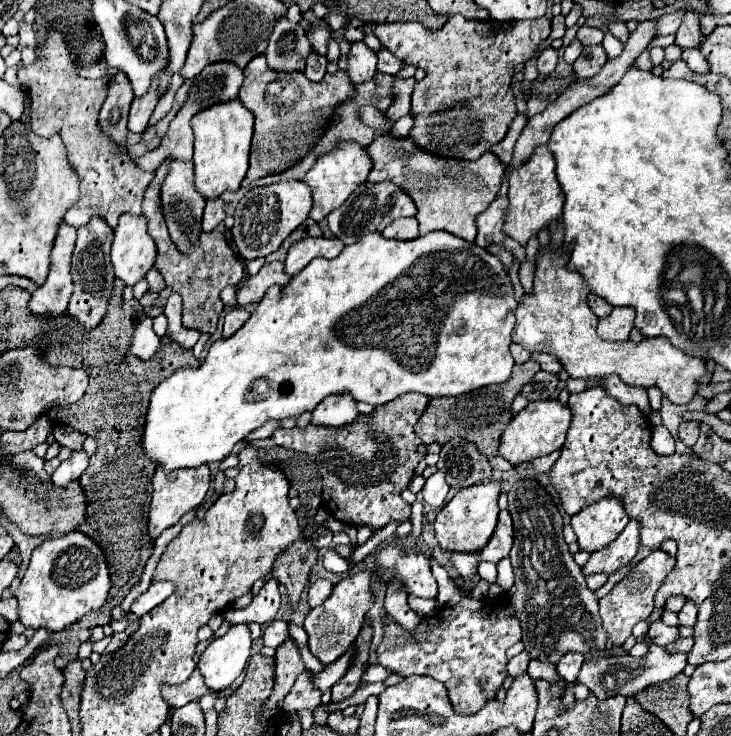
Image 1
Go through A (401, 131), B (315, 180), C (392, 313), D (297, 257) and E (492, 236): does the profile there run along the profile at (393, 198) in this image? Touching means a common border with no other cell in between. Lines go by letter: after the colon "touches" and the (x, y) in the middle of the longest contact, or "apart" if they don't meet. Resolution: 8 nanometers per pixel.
A: apart
B: touches (346, 198)
C: touches (364, 236)
D: touches (340, 239)
E: apart

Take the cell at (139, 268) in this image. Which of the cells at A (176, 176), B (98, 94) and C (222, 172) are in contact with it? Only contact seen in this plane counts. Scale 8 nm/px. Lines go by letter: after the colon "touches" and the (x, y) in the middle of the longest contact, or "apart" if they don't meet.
A: apart
B: touches (125, 213)
C: apart

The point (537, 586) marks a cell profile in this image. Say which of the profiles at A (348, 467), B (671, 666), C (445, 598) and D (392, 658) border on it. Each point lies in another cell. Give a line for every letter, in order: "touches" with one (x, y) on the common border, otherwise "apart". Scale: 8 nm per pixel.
A: apart
B: touches (618, 655)
C: apart
D: touches (516, 615)

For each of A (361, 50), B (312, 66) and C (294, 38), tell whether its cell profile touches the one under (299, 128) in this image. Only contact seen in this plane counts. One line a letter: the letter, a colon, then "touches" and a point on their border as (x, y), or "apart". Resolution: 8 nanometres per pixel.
A: touches (349, 79)
B: touches (311, 79)
C: touches (278, 71)

